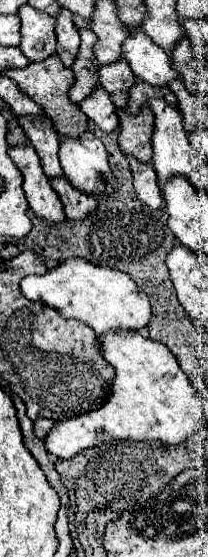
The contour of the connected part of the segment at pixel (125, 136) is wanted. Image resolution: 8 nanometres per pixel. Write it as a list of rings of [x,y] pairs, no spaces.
[[[142,108],[138,116],[128,116],[118,110],[120,134],[118,144],[126,156],[134,156],[140,162],[152,164],[152,134],[154,134],[154,114],[150,108]]]

